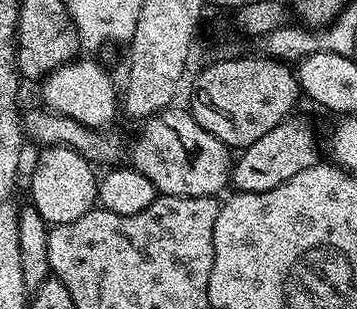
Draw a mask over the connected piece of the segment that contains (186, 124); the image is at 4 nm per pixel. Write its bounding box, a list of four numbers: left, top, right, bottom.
[129,109,232,197]

